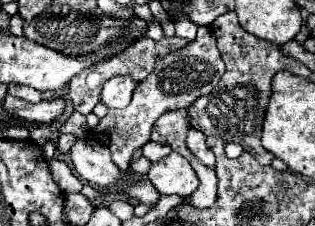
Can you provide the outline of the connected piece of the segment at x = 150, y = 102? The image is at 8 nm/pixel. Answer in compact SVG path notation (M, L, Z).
M200 27L194 41L190 41L184 49L178 49L174 53L168 53L164 57L158 57L156 71L152 71L138 87L134 89L130 107L124 109L108 109L108 115L100 119L100 125L92 129L92 137L102 141L112 151L112 161L122 167L122 171L128 171L130 159L134 149L144 147L144 143L150 141L150 131L154 121L170 109L184 109L190 107L200 95L210 93L220 77L224 75L226 67L220 57L220 51L216 47L214 33L208 27Z

